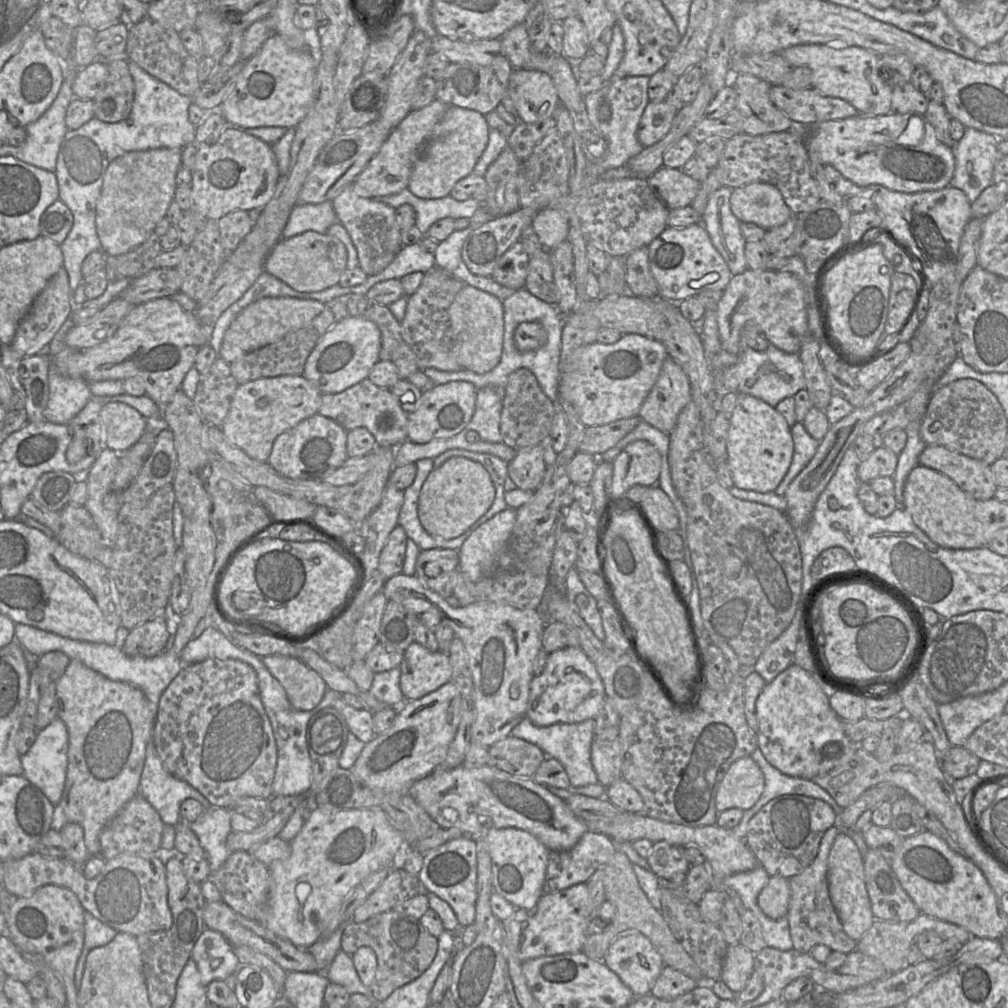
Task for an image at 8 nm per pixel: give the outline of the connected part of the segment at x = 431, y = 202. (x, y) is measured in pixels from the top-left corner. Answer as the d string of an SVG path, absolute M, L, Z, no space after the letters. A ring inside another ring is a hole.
M408 188L403 189L397 194L373 199L380 199L393 208L410 204L416 212L416 226L423 237L427 235L429 228L436 221L445 217L470 219L476 210L482 206L475 199L458 201L450 195L437 199L422 199L415 196Z

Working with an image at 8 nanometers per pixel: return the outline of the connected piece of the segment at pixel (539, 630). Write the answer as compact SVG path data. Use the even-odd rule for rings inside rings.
M399 573L384 583L382 592L388 600L401 604L416 615L437 612L464 644L474 686L476 717L471 727L471 743L490 748L510 735L512 729L526 717L530 682L534 677L533 662L542 649L544 623L536 609L520 610L510 605L495 602L477 602L467 606L452 607L445 598L429 589L416 575Z

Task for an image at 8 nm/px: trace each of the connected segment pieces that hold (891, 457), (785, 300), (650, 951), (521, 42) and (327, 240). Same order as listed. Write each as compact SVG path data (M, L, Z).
M884 446L874 449L869 458L857 468L860 483L869 483L877 477L892 477L896 470L898 455Z
M748 268L742 274L733 275L723 291L716 311L721 347L731 354L740 353L741 329L748 321L755 322L763 330L768 341L785 353L798 354L803 337L809 334L805 289L802 282L788 271L751 270Z
M623 931L603 959L635 997L651 993L665 964L650 940L639 931Z
M518 24L500 37L502 55L514 69L532 69L551 75L552 60L549 51L536 52L532 49L524 24Z
M315 231L281 239L265 261L265 270L299 292L317 292L336 285L347 269L347 249L336 237Z

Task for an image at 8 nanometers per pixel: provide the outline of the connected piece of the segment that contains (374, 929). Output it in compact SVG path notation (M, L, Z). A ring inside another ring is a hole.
M394 909L376 914L364 922L349 922L341 936L341 949L352 956L362 946L373 949L377 969L371 986L373 996L382 1002L397 988L419 977L432 963L438 950L438 938L415 919Z

